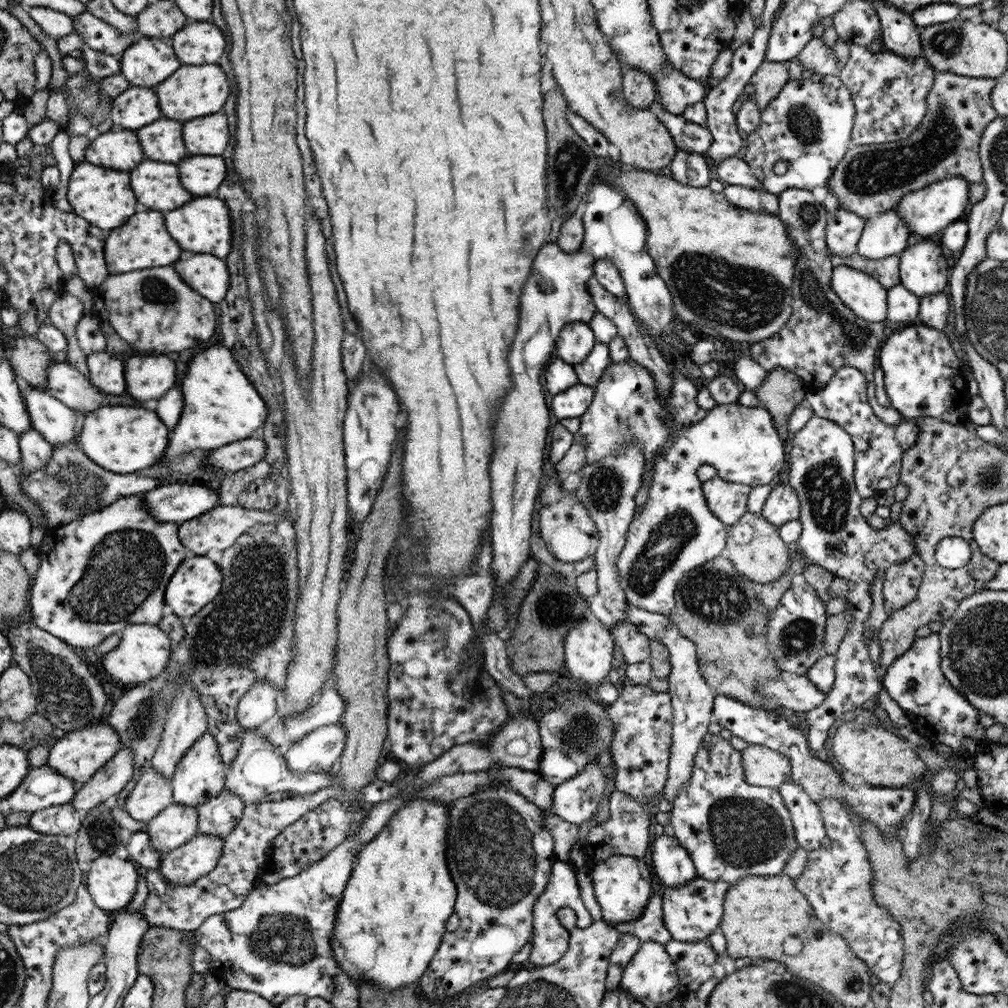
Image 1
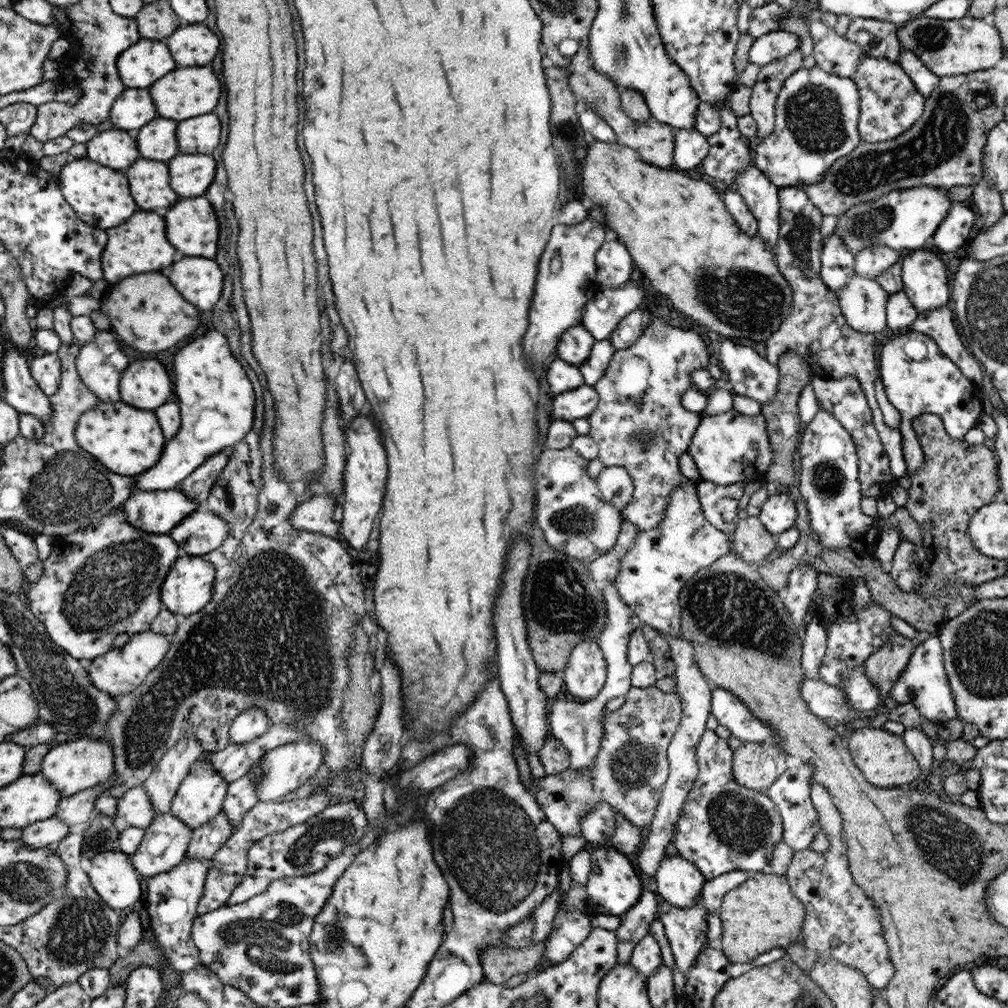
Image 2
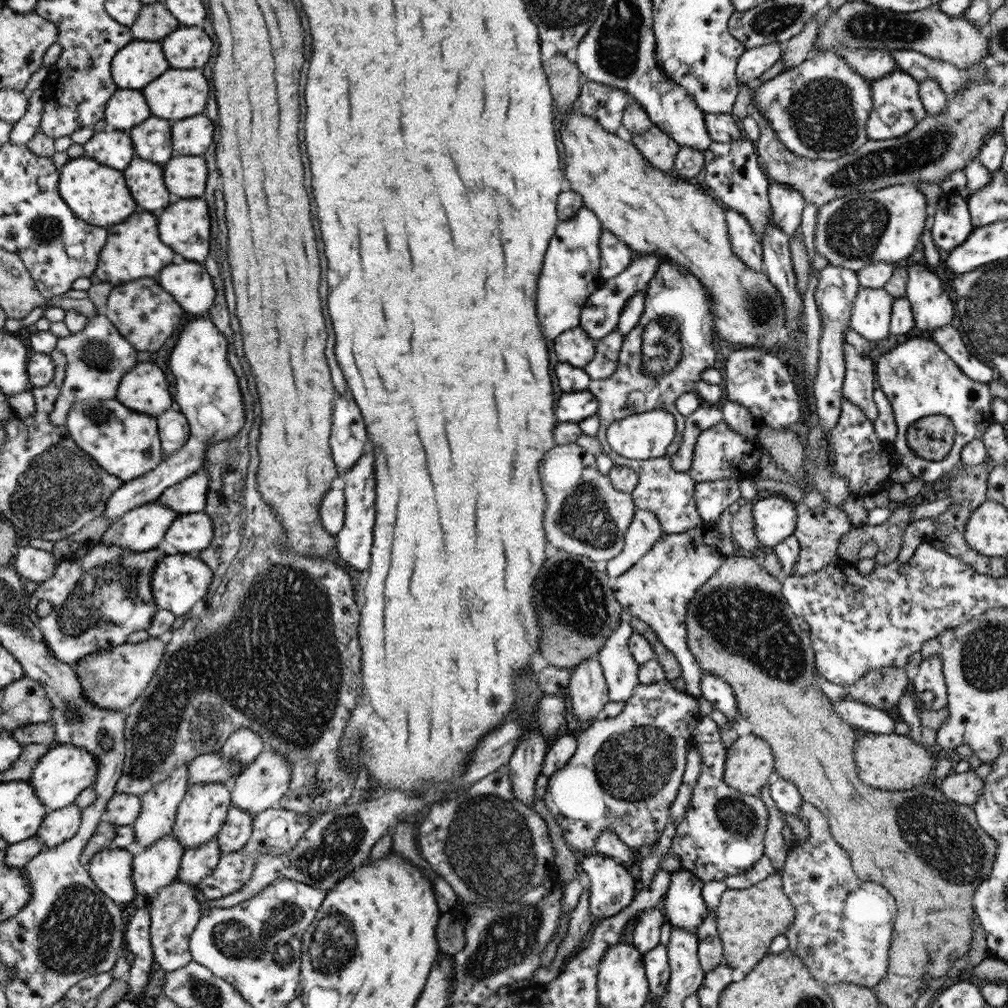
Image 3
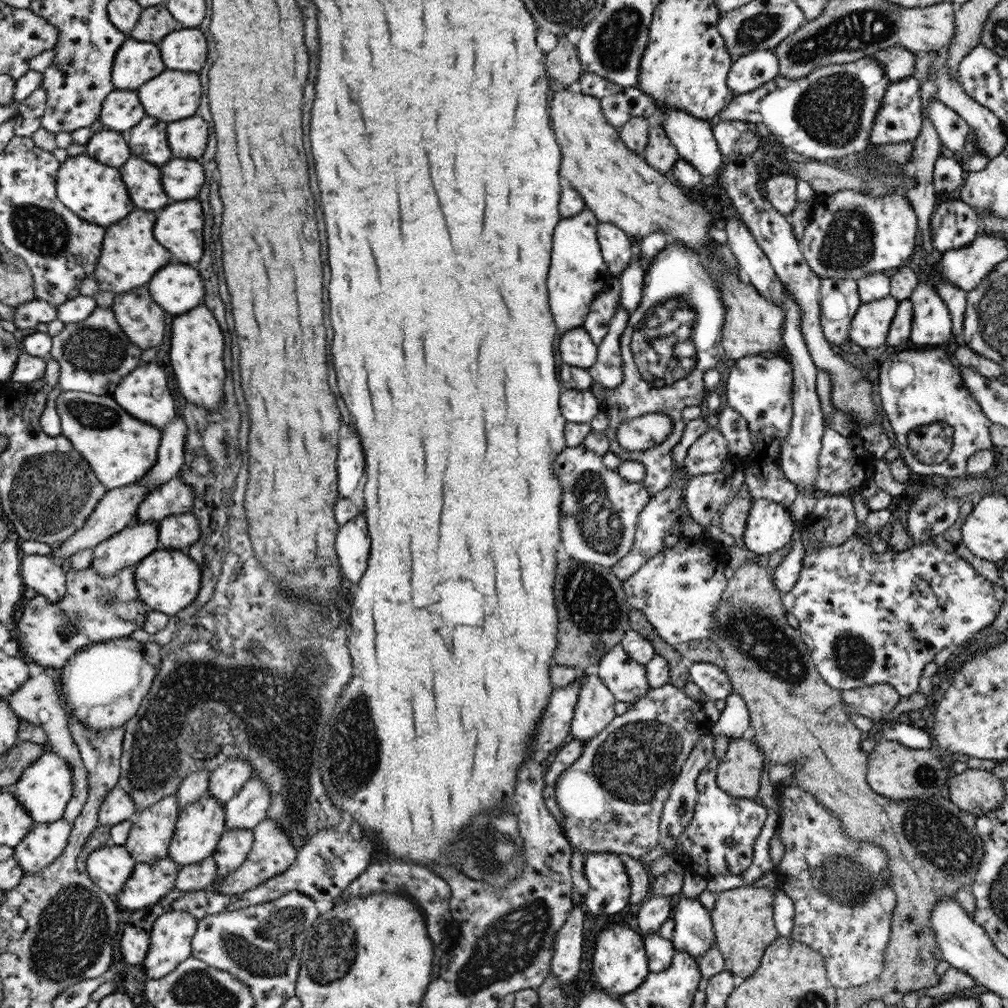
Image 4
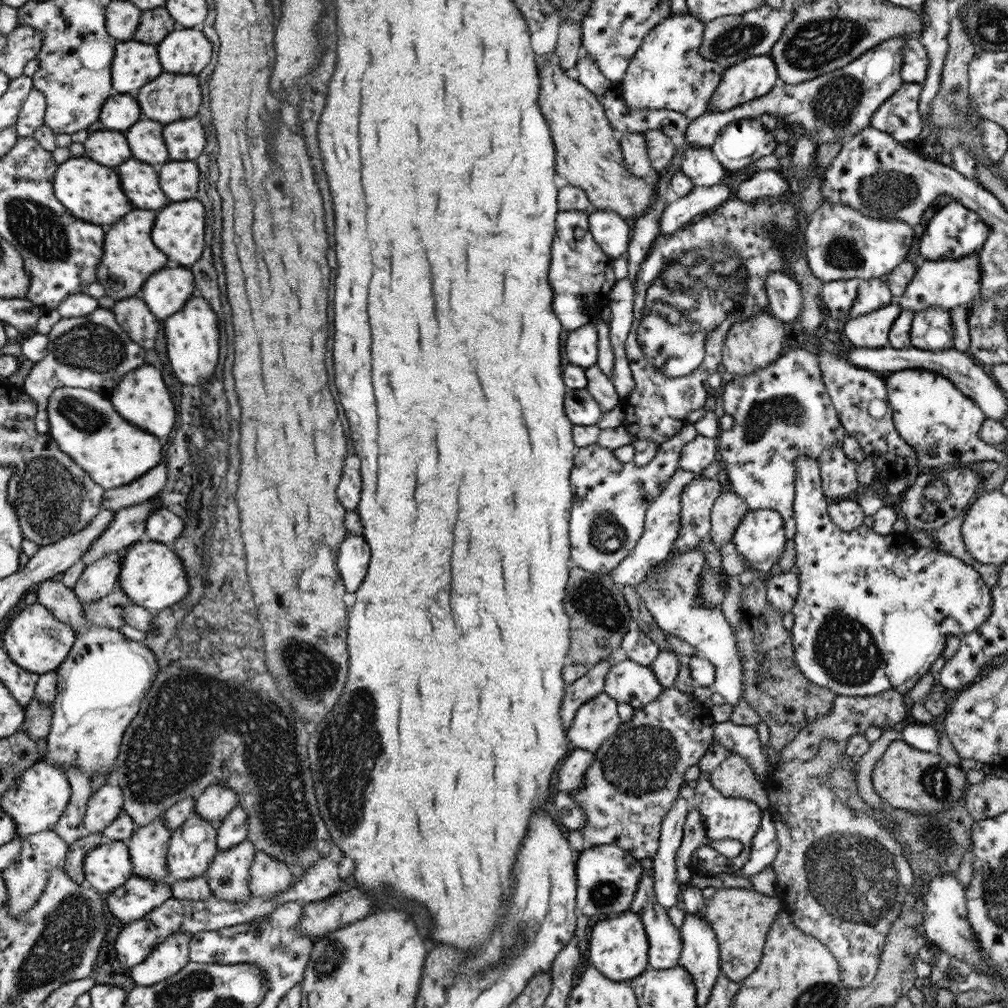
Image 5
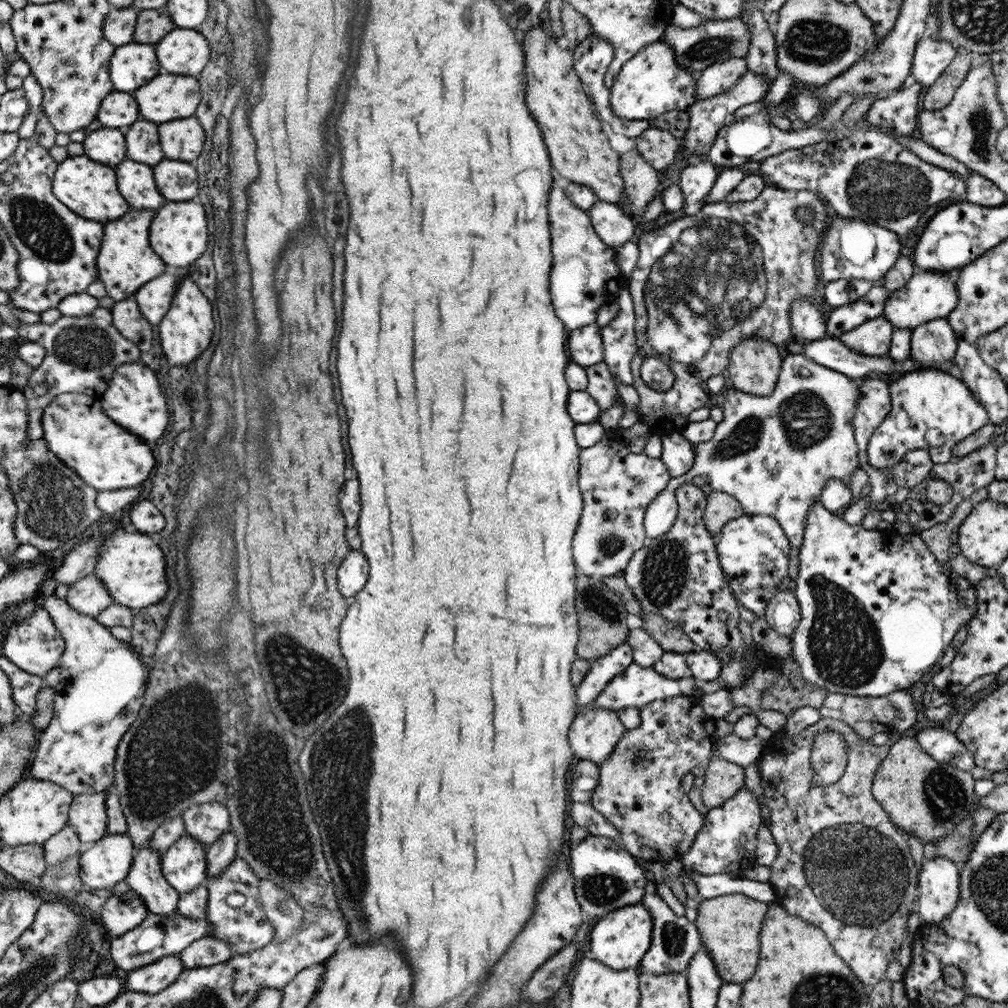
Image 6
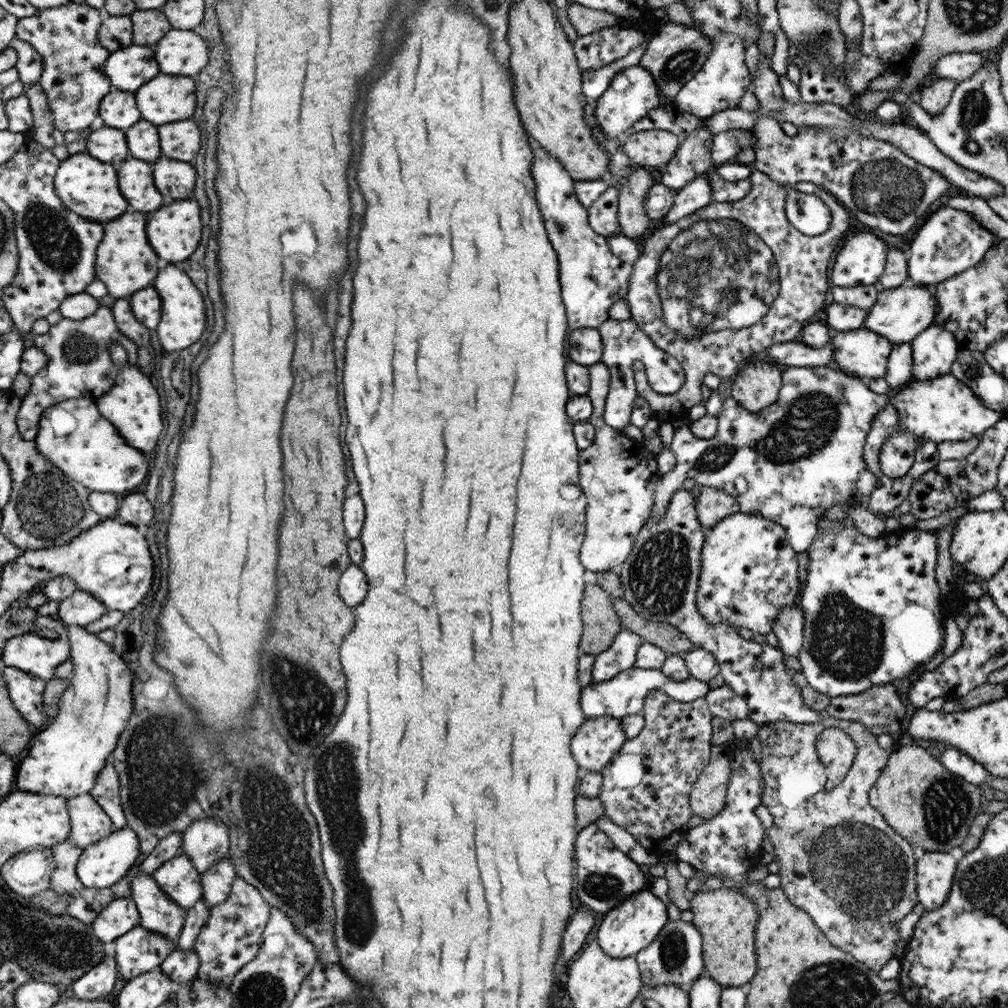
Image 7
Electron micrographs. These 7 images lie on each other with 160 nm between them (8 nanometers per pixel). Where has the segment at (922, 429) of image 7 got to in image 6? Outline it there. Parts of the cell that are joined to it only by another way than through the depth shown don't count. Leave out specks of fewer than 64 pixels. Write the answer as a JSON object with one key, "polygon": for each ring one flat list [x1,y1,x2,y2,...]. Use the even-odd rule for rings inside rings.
{"polygon":[[936,368,895,376,889,382,889,393,889,412,870,437,867,448,868,463,876,469,888,469,907,452,918,449,927,450,934,464,950,462,954,460,953,448,959,440,991,422,987,410,962,380]]}

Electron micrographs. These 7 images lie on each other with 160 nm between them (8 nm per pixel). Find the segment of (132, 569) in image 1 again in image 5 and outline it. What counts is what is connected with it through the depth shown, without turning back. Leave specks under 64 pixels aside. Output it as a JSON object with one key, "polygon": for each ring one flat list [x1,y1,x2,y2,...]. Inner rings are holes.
{"polygon":[[117,585,108,597,81,605,89,623,116,630,125,626,125,609,130,608,128,600,128,595],[32,604,22,610,6,630,3,644,9,656,22,668,39,675,56,671,65,662,76,643,72,624,58,620,44,605]]}

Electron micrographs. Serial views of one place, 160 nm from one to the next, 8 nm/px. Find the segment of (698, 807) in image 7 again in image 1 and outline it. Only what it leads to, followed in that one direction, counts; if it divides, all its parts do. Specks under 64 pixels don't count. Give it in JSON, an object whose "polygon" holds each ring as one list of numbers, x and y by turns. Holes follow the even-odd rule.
{"polygon":[[750,745,741,751,745,781,748,784,779,788,792,776,790,761,780,751,774,751,766,746]]}

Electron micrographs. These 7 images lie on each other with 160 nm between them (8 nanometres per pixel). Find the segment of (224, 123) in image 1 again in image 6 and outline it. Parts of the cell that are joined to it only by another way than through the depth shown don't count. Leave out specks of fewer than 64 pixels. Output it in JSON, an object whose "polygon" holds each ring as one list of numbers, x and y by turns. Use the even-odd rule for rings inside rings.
{"polygon":[[196,118,172,120,163,123,162,148,166,148,166,158,170,160,196,160,204,148,204,131]]}

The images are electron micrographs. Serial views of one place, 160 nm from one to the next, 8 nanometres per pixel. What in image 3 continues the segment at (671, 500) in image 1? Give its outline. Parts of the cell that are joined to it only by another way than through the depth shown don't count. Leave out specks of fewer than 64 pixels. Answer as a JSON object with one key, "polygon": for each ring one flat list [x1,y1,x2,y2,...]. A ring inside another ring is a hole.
{"polygon":[[720,421,698,435,694,445,692,468,687,474,698,483,728,480,728,478,739,481,752,479,752,476,756,477,759,472,760,449,762,448,764,447,757,438,748,440,732,430,725,422],[700,524,694,529,682,533,662,535,638,562,627,570,622,576,611,580,611,587,616,590,617,601,622,604,628,617,636,617,643,620,656,633,658,640,675,654,682,669,681,676,687,684,687,693,693,697,701,696,700,679,703,670,699,667,697,660,687,647,687,626,686,626,686,607,696,591,720,568,720,565,729,558,732,558,739,552,733,540,726,538,714,526]]}

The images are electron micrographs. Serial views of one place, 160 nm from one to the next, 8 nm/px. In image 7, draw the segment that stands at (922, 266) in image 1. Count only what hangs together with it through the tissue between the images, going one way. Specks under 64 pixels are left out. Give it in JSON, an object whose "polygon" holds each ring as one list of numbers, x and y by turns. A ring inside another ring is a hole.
{"polygon":[[930,325,911,342,913,350,913,379,932,380,951,374,959,353,958,343,951,332,938,325]]}

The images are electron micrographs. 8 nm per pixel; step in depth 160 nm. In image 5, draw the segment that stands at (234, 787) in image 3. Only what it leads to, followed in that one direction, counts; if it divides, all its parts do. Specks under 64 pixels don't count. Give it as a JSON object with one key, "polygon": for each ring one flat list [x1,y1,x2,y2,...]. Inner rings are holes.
{"polygon":[[238,805,217,825,217,847,219,851,234,848,244,841,248,834,246,811]]}

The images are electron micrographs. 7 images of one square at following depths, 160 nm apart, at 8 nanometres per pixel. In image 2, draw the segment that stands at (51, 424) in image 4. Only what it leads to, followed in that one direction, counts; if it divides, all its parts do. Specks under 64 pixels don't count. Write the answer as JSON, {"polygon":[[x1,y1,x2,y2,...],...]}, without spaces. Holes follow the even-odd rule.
{"polygon":[[110,330,94,335,86,344,81,345,76,365,81,380,104,402,120,401,120,382,124,370,128,370,128,356]]}

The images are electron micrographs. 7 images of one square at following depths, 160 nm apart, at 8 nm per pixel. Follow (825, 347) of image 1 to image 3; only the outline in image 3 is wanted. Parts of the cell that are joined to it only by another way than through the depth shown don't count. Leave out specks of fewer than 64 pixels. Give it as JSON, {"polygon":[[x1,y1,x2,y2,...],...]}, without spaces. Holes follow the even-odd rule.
{"polygon":[[773,182,769,185,767,195,773,212,773,222,795,237,802,222,802,209,806,204,801,192,789,184],[851,328,847,329,843,336,843,351,846,369,843,398,855,404,873,423,878,411,873,399,876,378,872,364,876,363,876,358,870,348,870,341]]}

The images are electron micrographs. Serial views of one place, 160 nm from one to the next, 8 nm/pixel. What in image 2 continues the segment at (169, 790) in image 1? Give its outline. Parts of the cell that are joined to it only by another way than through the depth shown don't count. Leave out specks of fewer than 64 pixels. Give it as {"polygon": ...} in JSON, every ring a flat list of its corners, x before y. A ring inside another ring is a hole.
{"polygon":[[143,785,131,788,117,799,117,814,131,827,148,828,156,816,152,795]]}

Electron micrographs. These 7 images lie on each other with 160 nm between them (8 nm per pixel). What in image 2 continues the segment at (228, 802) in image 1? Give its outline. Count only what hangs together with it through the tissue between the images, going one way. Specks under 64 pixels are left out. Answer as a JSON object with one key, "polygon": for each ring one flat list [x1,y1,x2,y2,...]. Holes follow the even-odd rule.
{"polygon":[[223,810,217,814,216,819,192,831,193,836,189,844,188,855,199,858,199,860,210,861,234,833,232,820,229,820,228,813]]}

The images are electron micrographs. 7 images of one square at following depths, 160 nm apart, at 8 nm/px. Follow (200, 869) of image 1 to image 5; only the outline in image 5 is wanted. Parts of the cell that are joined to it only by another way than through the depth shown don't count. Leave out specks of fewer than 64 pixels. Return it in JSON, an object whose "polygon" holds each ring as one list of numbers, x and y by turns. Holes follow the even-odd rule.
{"polygon":[[175,932,158,945,144,963,132,968,132,981,136,986,154,986,170,979,190,962,191,942,192,934,189,932]]}

